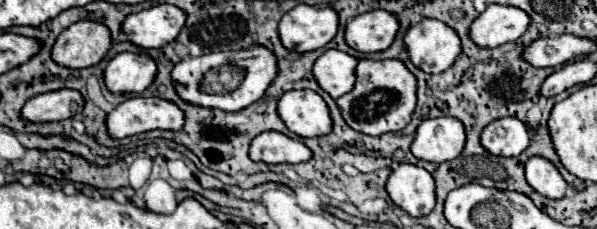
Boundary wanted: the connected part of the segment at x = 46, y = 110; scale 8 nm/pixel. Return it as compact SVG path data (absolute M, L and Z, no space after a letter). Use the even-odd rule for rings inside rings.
M60 89L32 97L22 107L22 117L34 123L62 121L78 115L84 109L84 97L76 89Z

